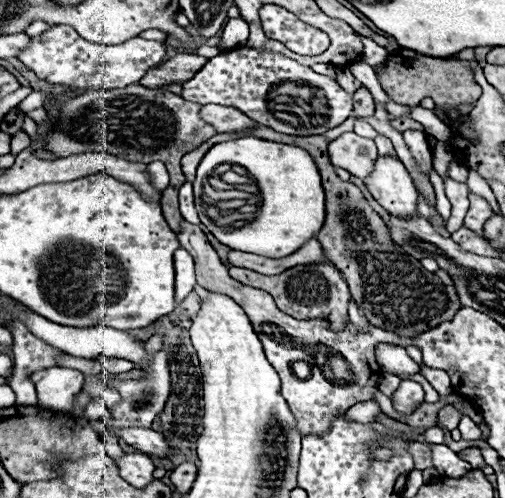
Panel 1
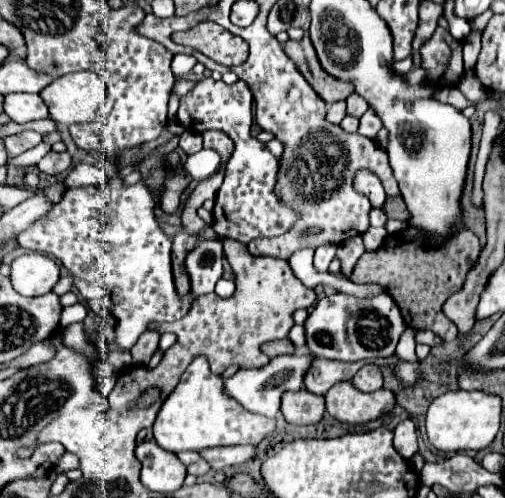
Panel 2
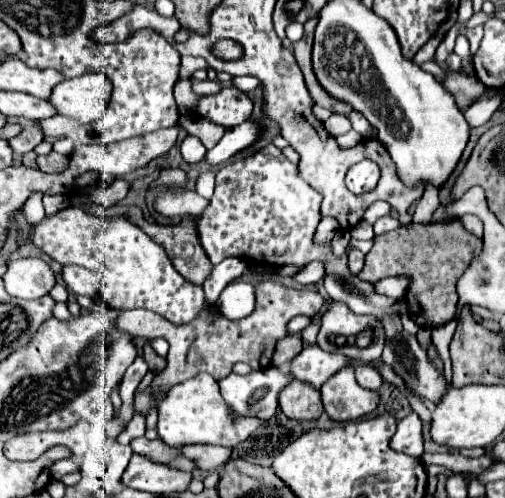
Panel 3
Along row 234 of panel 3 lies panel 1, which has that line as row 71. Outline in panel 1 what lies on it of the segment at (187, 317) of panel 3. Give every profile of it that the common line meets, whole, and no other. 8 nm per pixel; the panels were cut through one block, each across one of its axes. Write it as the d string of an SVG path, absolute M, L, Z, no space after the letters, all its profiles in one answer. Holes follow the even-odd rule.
M66 24L50 26L44 34L32 36L28 46L20 52L20 60L44 82L70 86L70 88L124 88L140 82L140 78L164 62L166 44L156 40L132 38L124 44L94 44Z

